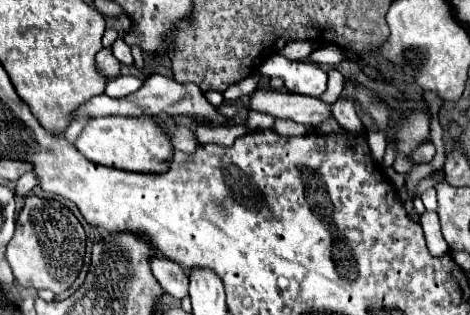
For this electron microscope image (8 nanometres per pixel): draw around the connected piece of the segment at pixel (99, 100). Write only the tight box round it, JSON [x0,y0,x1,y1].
[73,75,225,125]

